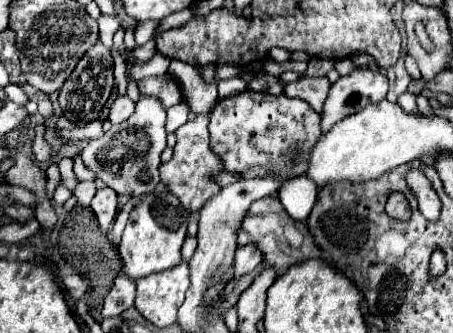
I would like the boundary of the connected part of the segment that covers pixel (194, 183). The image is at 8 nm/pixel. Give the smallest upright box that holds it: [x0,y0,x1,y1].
[159,114,221,212]

